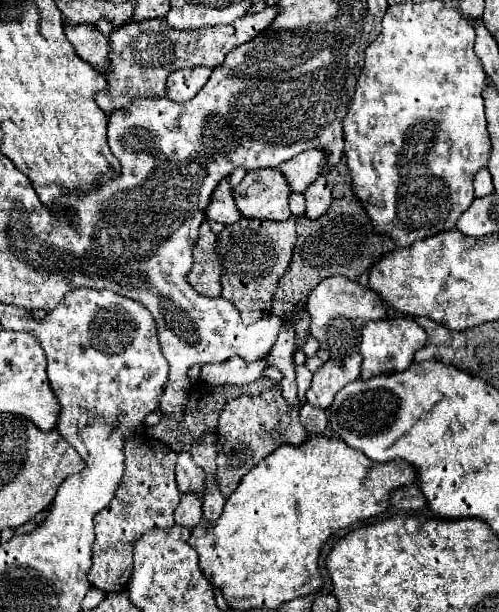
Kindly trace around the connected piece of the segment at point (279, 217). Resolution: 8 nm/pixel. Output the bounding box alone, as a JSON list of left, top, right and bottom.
[234,169,292,221]

